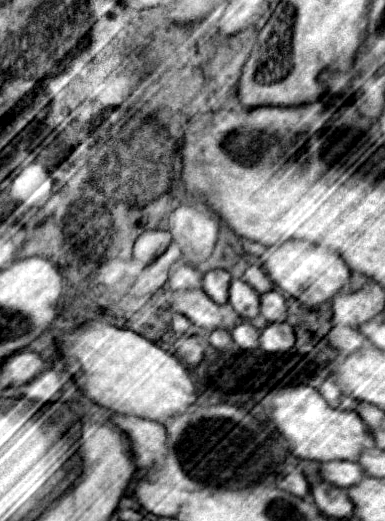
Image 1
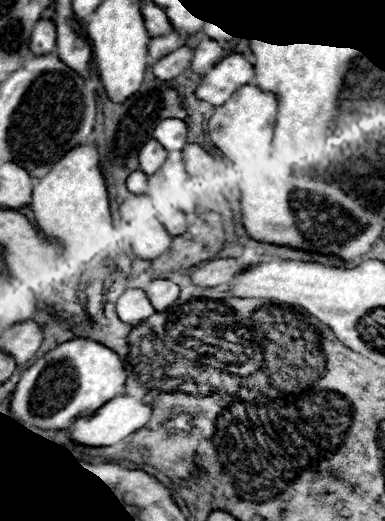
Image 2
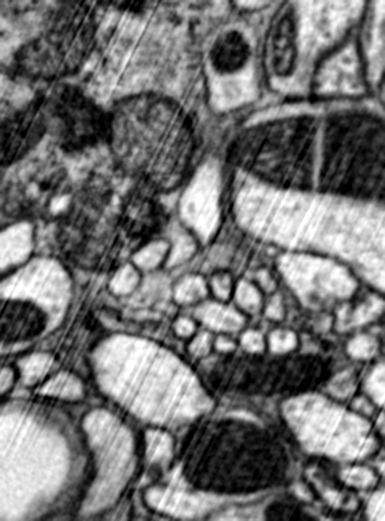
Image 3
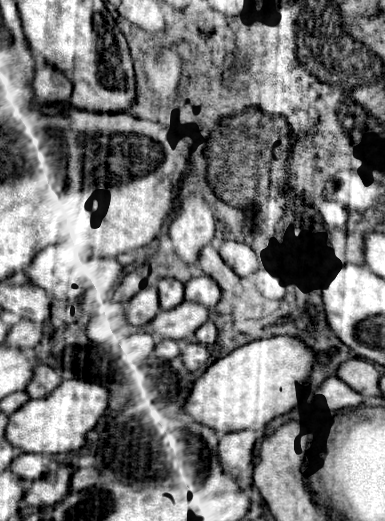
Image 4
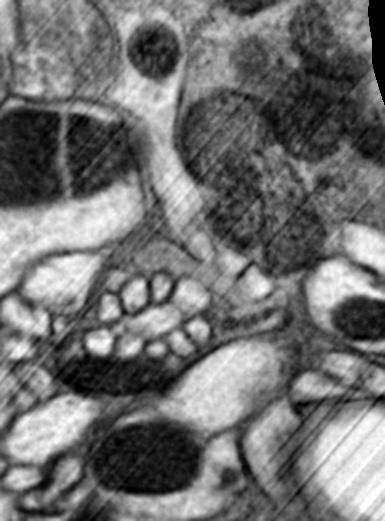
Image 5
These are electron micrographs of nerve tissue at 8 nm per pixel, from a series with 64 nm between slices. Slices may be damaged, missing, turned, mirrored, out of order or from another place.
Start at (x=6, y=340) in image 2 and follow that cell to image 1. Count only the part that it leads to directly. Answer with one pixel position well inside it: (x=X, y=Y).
(x=20, y=368)

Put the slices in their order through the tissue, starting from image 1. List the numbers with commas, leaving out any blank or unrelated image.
1, 4, 3, 5, 2

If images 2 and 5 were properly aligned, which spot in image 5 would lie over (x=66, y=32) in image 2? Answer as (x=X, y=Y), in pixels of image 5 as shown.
(x=56, y=483)

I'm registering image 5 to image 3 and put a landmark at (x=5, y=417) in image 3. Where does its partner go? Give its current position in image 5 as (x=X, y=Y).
(x=379, y=417)

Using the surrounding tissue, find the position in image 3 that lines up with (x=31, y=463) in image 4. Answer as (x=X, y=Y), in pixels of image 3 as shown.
(x=349, y=471)

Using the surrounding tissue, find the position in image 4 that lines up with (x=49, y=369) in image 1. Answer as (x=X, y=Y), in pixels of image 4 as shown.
(x=339, y=377)

